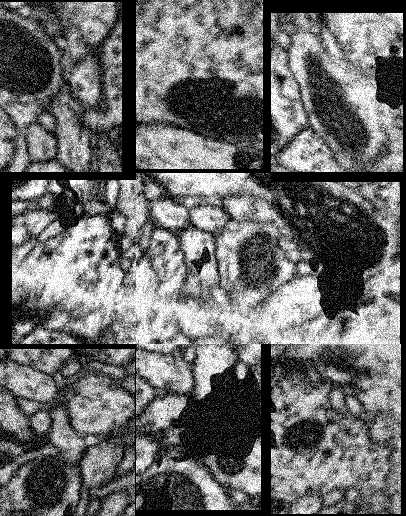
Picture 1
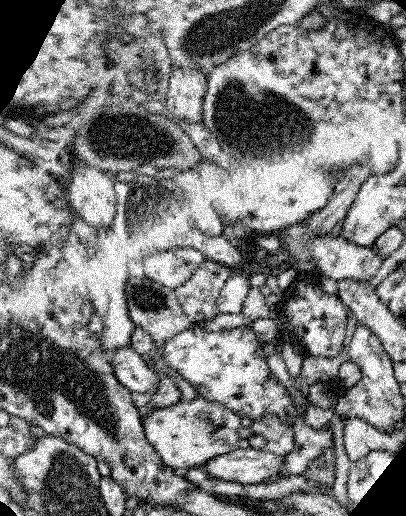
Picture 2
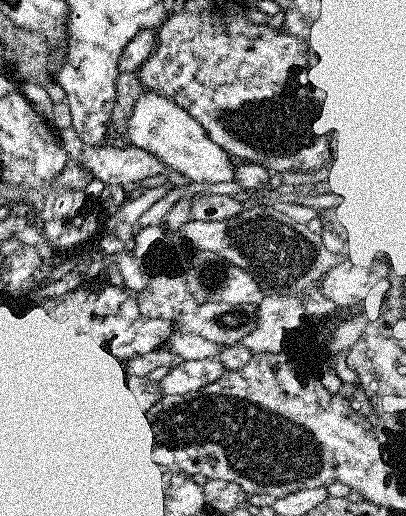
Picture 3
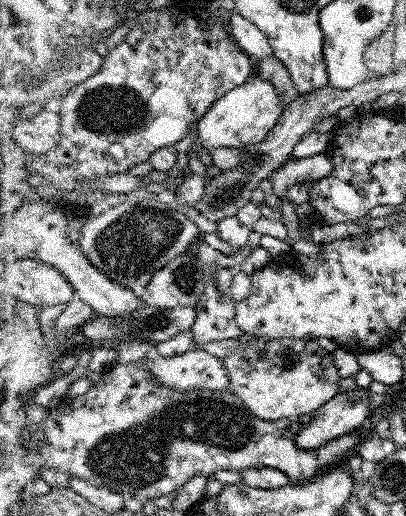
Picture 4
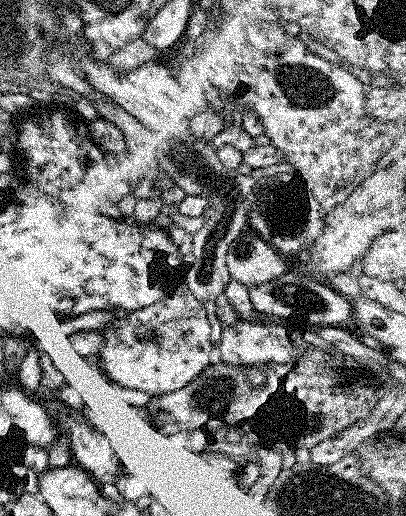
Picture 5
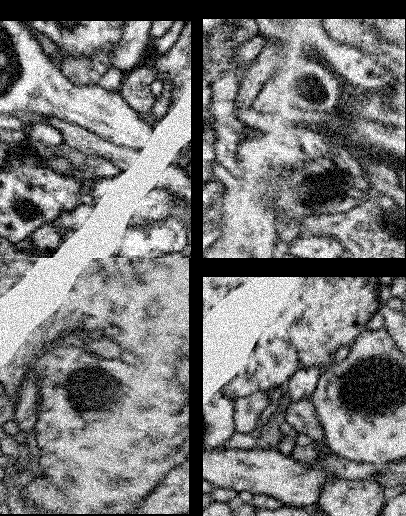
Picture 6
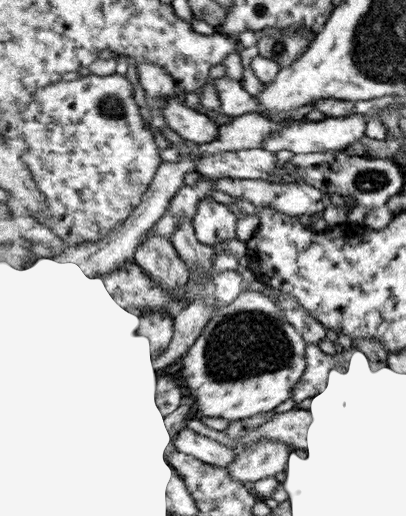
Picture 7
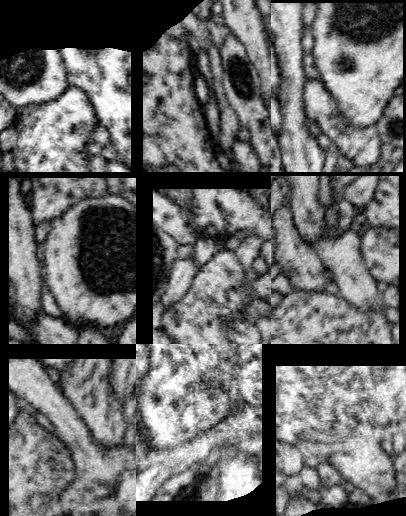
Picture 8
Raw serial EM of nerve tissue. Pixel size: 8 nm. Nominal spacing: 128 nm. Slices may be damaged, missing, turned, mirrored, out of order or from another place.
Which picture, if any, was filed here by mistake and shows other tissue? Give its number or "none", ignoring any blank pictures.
none

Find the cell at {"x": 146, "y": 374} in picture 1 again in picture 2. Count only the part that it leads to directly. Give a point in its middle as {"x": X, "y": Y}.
{"x": 135, "y": 374}

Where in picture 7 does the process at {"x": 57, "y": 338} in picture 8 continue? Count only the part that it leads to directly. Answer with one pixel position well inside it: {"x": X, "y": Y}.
{"x": 205, "y": 449}

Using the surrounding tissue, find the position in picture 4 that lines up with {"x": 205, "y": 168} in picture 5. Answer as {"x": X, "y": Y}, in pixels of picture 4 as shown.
{"x": 216, "y": 191}

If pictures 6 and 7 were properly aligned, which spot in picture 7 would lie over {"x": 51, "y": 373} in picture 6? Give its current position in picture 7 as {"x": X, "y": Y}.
{"x": 147, "y": 90}

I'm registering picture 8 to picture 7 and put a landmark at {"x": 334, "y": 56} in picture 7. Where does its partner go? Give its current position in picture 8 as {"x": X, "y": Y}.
{"x": 370, "y": 76}

